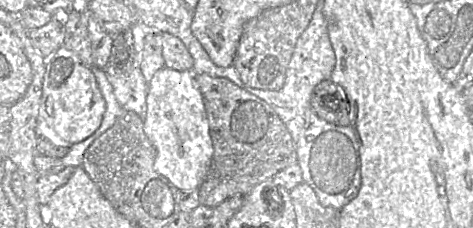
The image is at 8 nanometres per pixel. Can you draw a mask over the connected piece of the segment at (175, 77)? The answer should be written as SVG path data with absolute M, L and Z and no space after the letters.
M158 70L148 83L144 132L156 151L154 169L179 190L196 190L204 181L213 156L213 144L203 96L192 71Z

